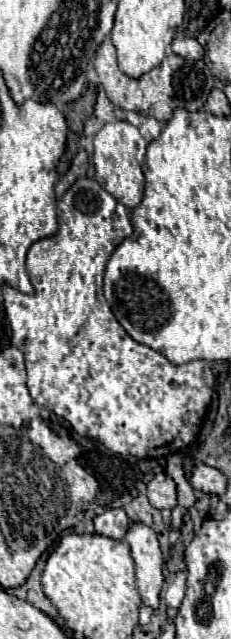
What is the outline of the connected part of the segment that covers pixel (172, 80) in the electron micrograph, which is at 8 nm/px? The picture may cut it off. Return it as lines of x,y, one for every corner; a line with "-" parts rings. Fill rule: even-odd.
110,40
102,42
102,46
98,46
98,52
96,52
92,64
98,72
100,84
106,90
106,96
110,98
110,102
114,106
118,106
122,110
134,110
134,112
140,112
142,116
152,116
152,118
164,120
164,122
172,118
172,112
176,108
188,108
190,112
200,110
206,102
206,96
214,88
214,76
206,68
204,60
186,62
184,58
180,58
176,54
170,54
168,58
164,58
162,64
156,66
154,70
150,70
148,74
144,74
140,78
130,78
118,68
116,48

